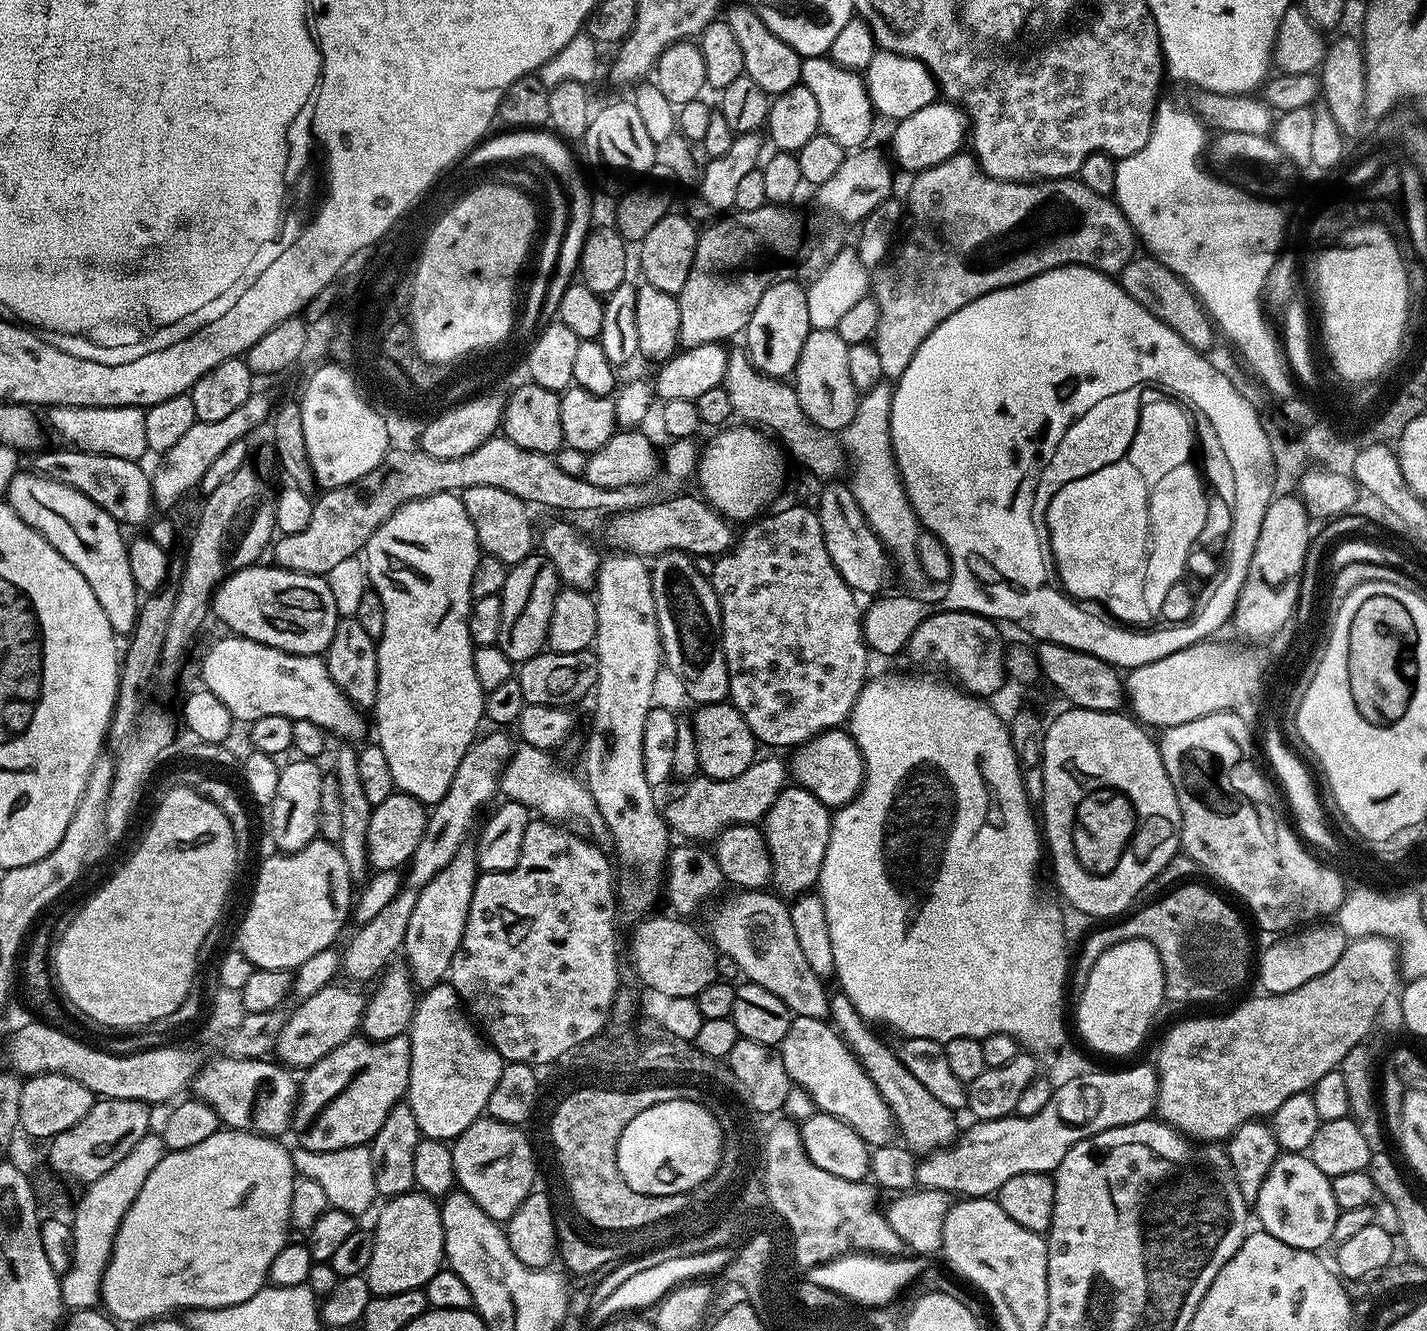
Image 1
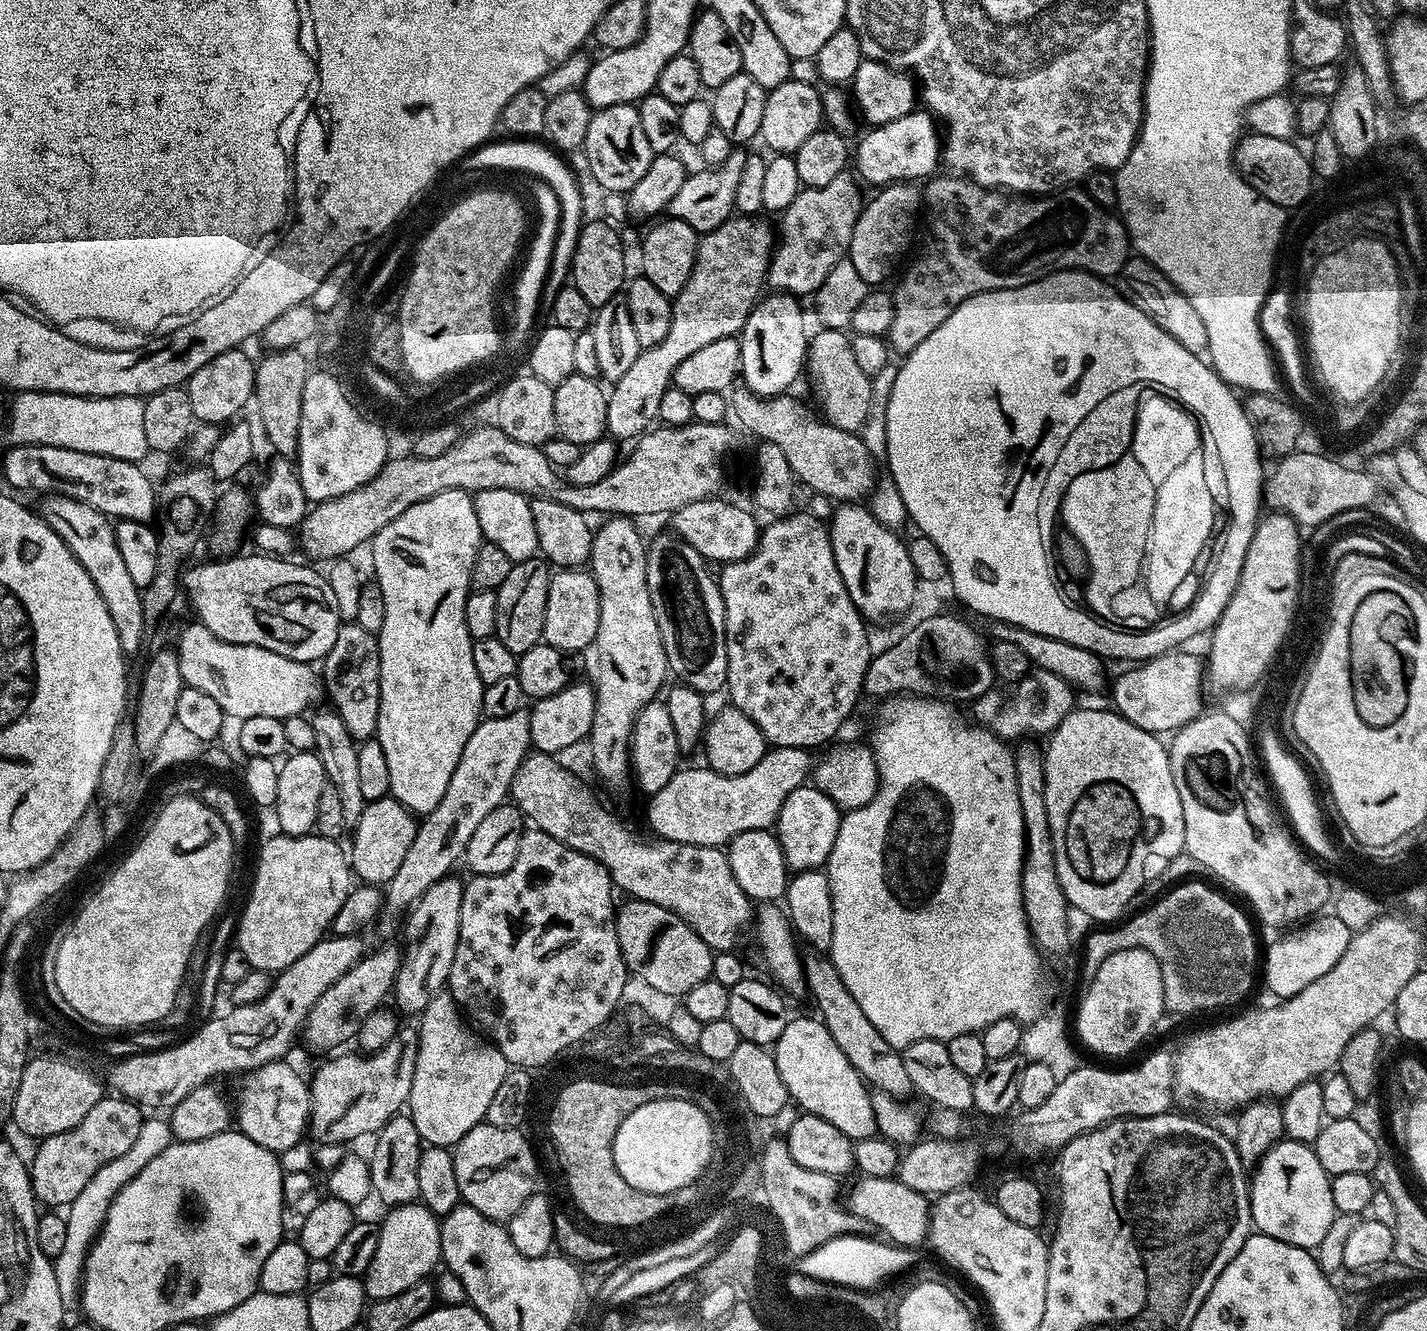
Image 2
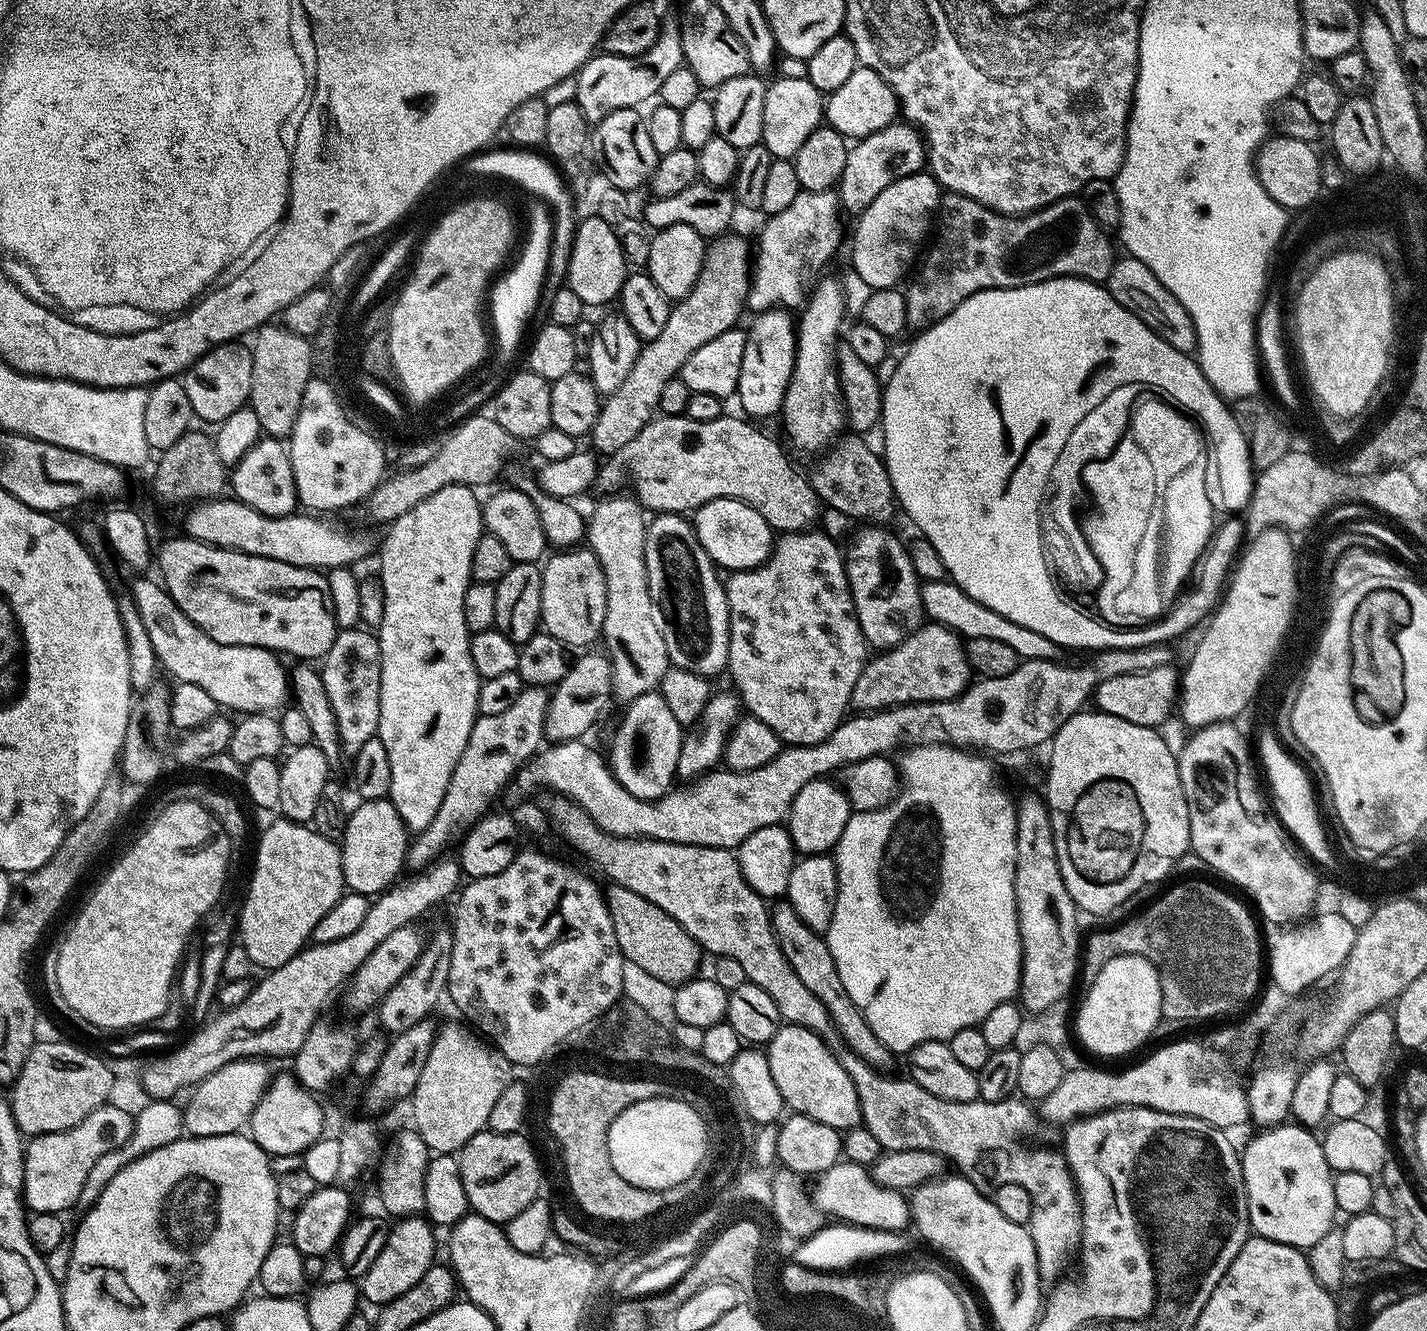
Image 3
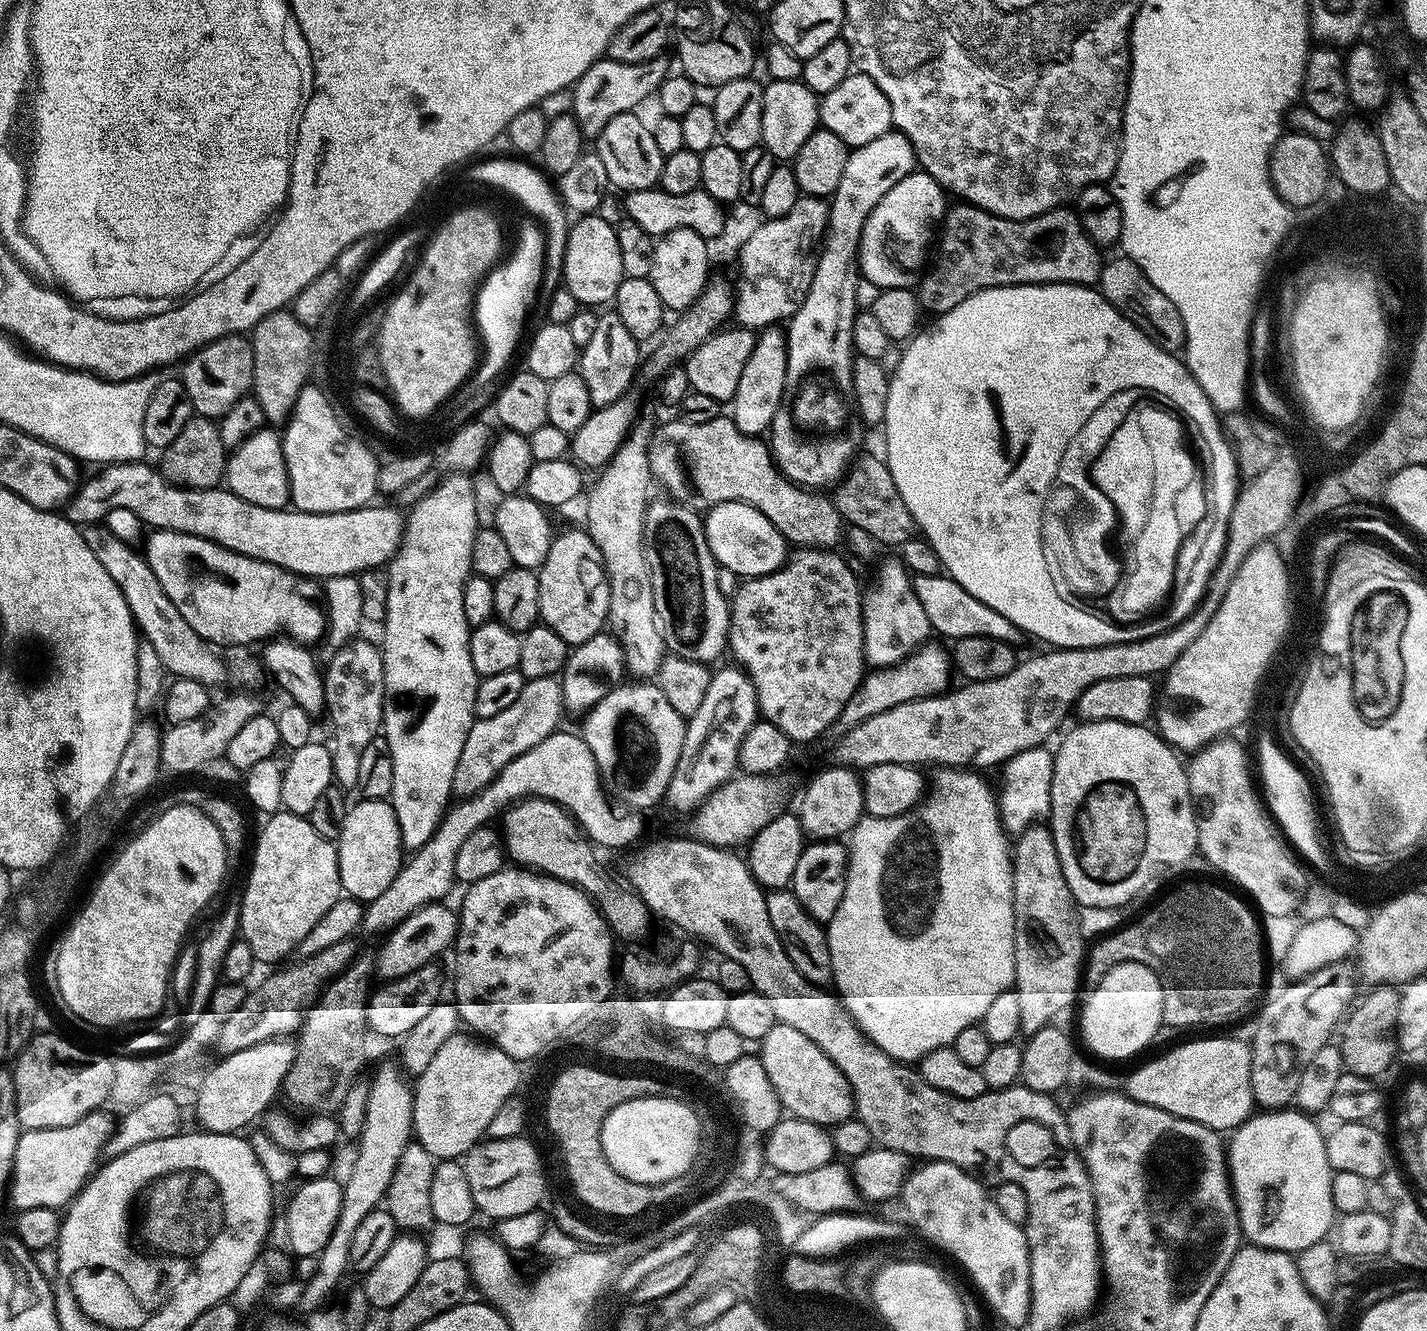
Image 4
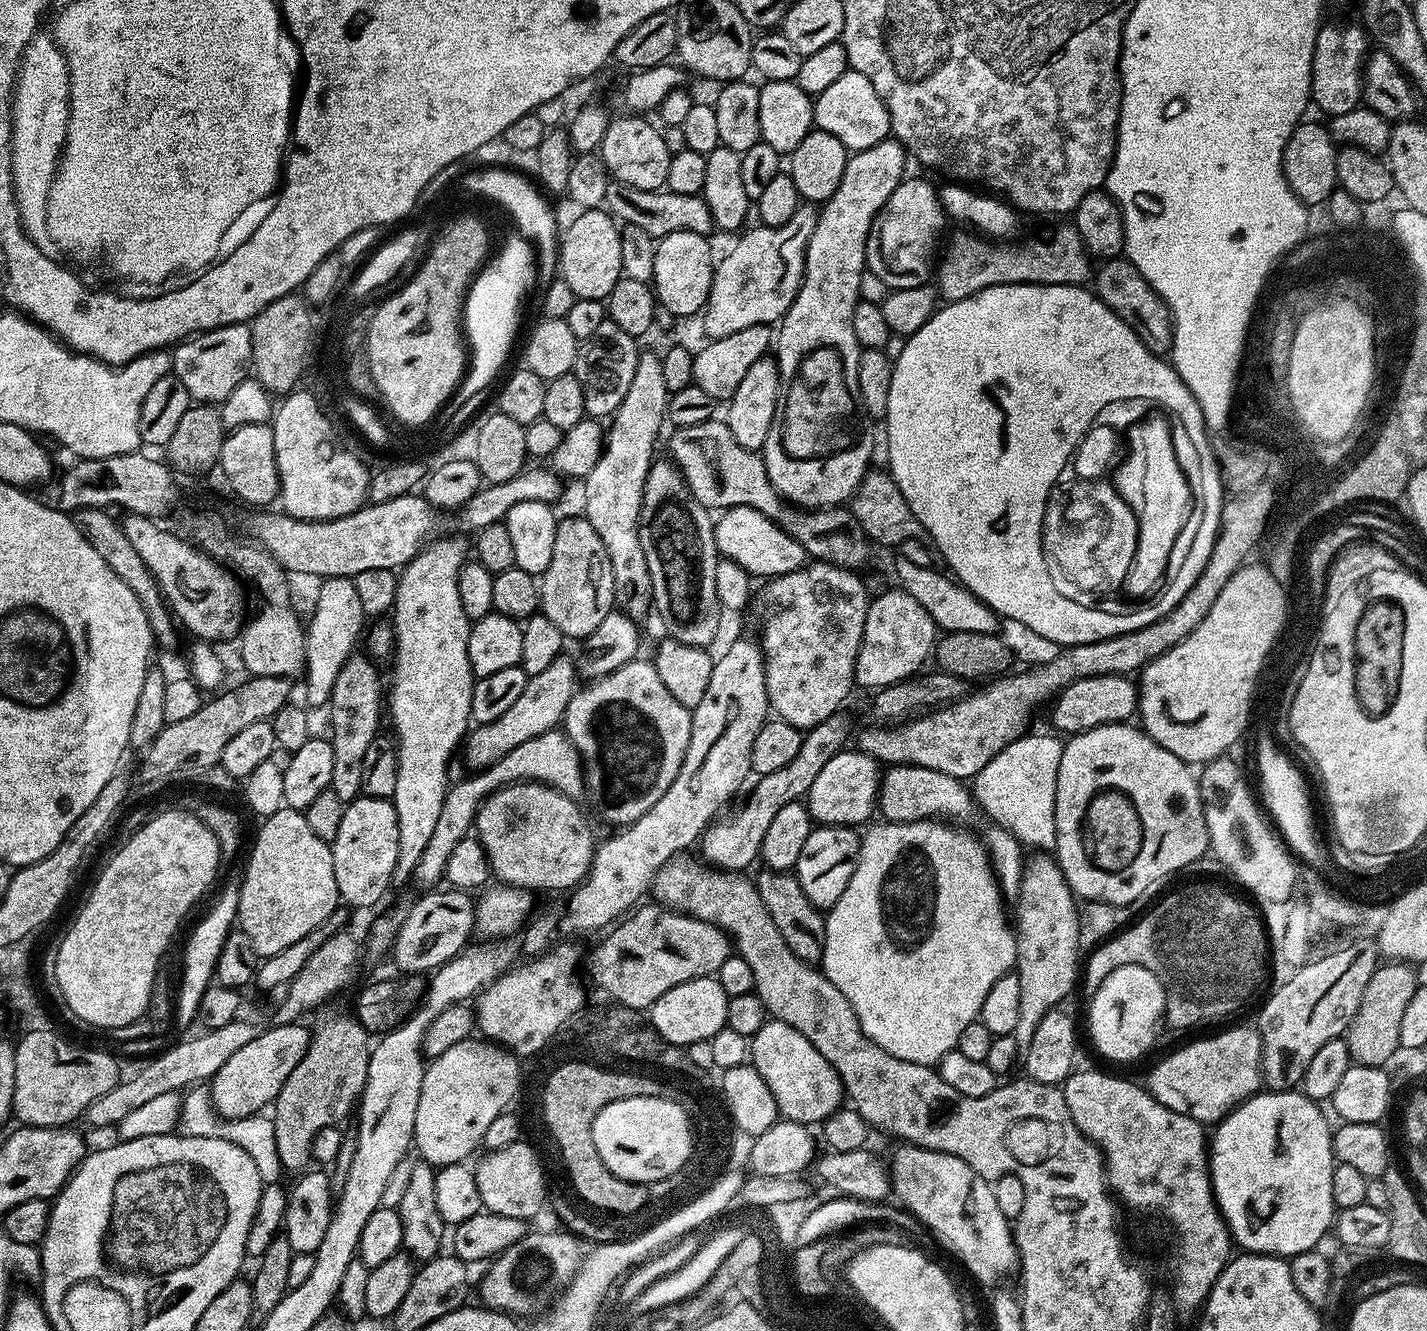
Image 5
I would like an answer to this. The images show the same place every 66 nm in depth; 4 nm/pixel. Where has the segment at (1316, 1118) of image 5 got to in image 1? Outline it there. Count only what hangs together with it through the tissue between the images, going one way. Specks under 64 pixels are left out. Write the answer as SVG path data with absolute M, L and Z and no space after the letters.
M1281 1154L1270 1166L1270 1174L1266 1174L1266 1182L1262 1182L1262 1190L1258 1190L1258 1198L1254 1205L1254 1216L1260 1219L1259 1227L1263 1231L1274 1234L1278 1242L1286 1242L1286 1246L1320 1250L1324 1243L1329 1243L1334 1234L1334 1222L1338 1209L1334 1202L1334 1190L1330 1177L1322 1174L1318 1166L1306 1154Z

